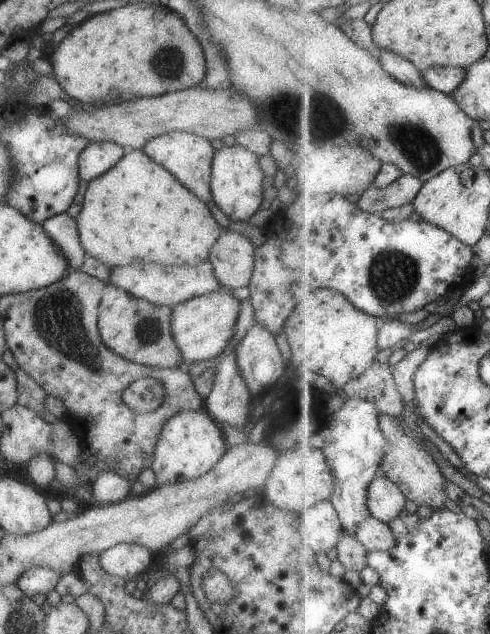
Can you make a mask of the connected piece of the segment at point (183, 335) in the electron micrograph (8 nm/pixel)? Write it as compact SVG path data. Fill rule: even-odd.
M218 287L215 291L192 297L171 307L171 333L181 354L181 364L178 366L184 372L192 362L202 362L218 357L232 338L238 306L240 301L232 291Z

